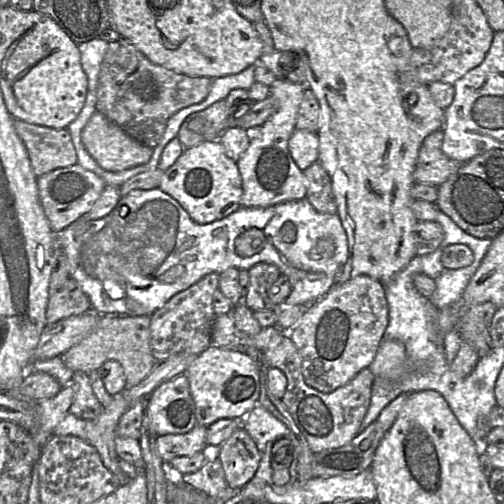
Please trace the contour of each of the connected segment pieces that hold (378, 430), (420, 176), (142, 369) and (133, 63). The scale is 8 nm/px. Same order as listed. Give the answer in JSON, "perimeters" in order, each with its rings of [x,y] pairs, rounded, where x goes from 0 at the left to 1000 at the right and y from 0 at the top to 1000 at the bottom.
{"perimeters":[[[[744,833],[688,883],[623,899],[621,944],[698,946],[736,929],[744,895],[764,859],[754,839]]],[[[867,258],[841,276],[819,343],[823,363],[871,369],[905,343],[919,325],[881,306],[879,276],[879,258]]],[[[204,623],[188,653],[119,708],[135,732],[167,740],[192,734],[212,714],[228,714],[244,730],[248,770],[260,770],[284,754],[312,722],[300,700],[296,647],[298,627]]],[[[250,77],[214,85],[198,133],[190,216],[260,274],[306,296],[339,230],[401,202],[413,190],[425,157],[375,153],[308,129]]]]}

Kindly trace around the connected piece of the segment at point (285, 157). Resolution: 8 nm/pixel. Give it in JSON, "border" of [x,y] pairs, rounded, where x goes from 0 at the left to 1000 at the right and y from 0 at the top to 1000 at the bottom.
{"border":[[[550,153],[534,173],[536,187],[554,202],[550,220],[518,250],[486,256],[492,260],[496,284],[488,302],[470,321],[482,369],[478,411],[528,413],[607,393],[605,349],[581,317],[571,294],[571,280],[587,256],[591,218],[605,173],[609,171],[603,167]]]}

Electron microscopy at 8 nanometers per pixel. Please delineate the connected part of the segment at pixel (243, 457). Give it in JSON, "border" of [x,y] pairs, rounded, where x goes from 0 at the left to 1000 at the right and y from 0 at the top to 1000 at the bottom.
{"border":[[[480,843],[421,897],[440,923],[450,962],[468,972],[500,952],[518,913],[518,899]]]}

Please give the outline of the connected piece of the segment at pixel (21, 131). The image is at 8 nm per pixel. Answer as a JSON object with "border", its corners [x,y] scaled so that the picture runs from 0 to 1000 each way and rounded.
{"border":[[[26,238],[34,268],[44,278],[67,347],[153,325],[155,312],[133,254],[107,256]]]}

